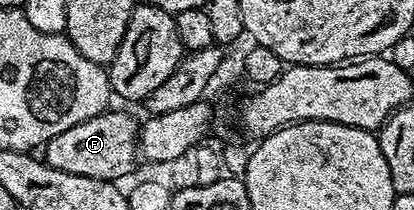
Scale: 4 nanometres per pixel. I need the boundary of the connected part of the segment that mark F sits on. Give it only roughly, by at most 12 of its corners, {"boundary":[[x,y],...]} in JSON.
{"boundary":[[106,110],[42,148],[66,174],[111,181],[134,170],[138,120]]}

